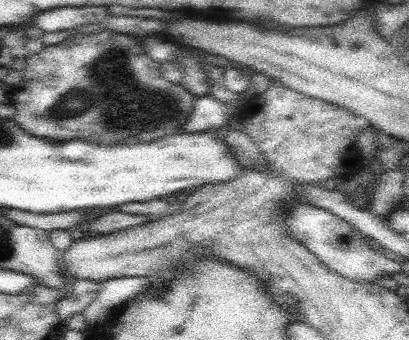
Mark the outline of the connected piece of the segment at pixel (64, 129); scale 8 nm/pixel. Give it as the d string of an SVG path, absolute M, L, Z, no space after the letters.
M104 29L95 34L70 35L55 45L44 45L40 52L25 58L25 66L21 70L22 81L13 85L11 105L15 108L15 114L12 119L33 136L47 136L47 140L57 142L81 138L85 142L105 146L153 128L173 128L173 132L183 132L181 126L189 118L195 98L187 89L163 78L159 63L145 55L139 43L141 37Z

